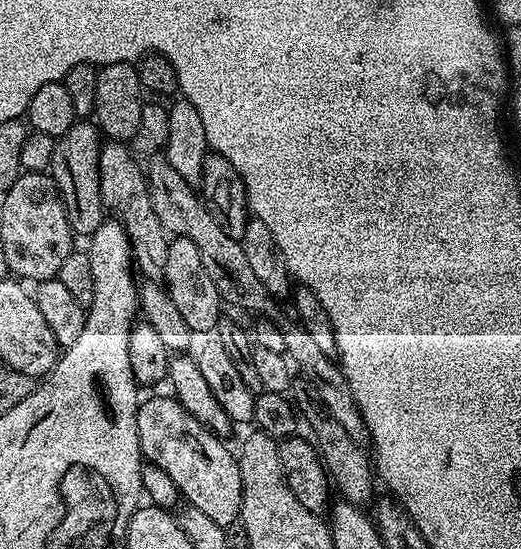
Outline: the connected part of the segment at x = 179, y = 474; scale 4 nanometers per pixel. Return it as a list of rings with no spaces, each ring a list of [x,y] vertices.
[[[174,396],[150,398],[147,402],[145,399],[138,408],[136,428],[143,459],[151,466],[164,468],[164,472],[172,476],[172,484],[176,484],[179,495],[189,505],[200,508],[200,512],[206,513],[207,516],[212,516],[212,520],[216,520],[216,524],[223,528],[239,521],[242,513],[240,468],[235,451],[229,450],[221,437],[207,429],[196,416],[190,415]]]

